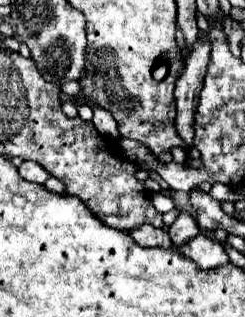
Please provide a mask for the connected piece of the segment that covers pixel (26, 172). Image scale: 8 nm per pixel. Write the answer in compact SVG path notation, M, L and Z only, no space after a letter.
M23 161L21 165L19 165L19 175L23 177L23 179L27 179L27 181L33 181L33 183L45 183L51 175L49 175L49 171L45 171L39 163L35 163L35 161Z

